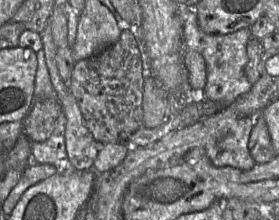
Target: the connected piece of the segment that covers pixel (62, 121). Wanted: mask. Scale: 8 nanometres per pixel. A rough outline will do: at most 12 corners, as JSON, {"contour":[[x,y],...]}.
{"contour":[[62,112],[51,136],[31,142],[32,162],[53,165],[58,174],[72,173],[65,144]]}

